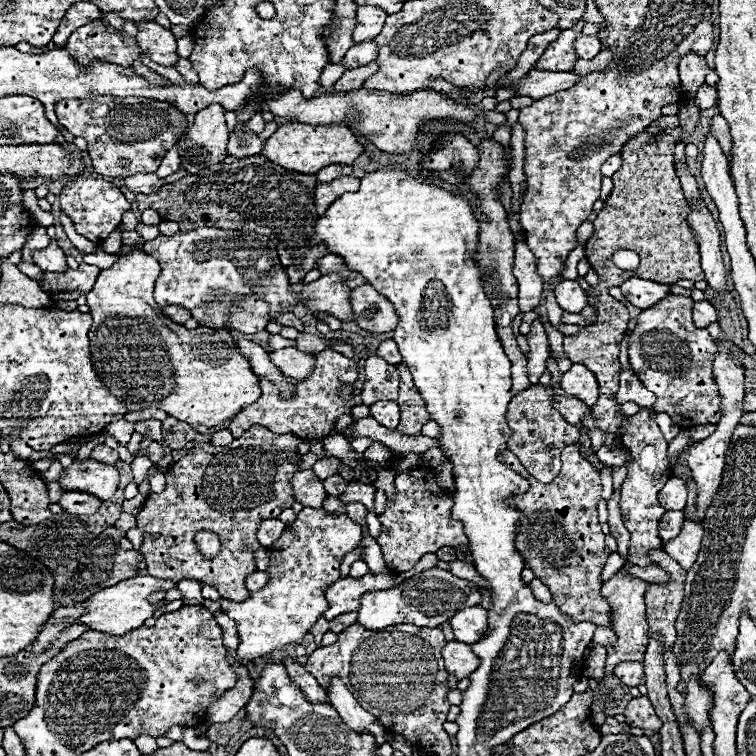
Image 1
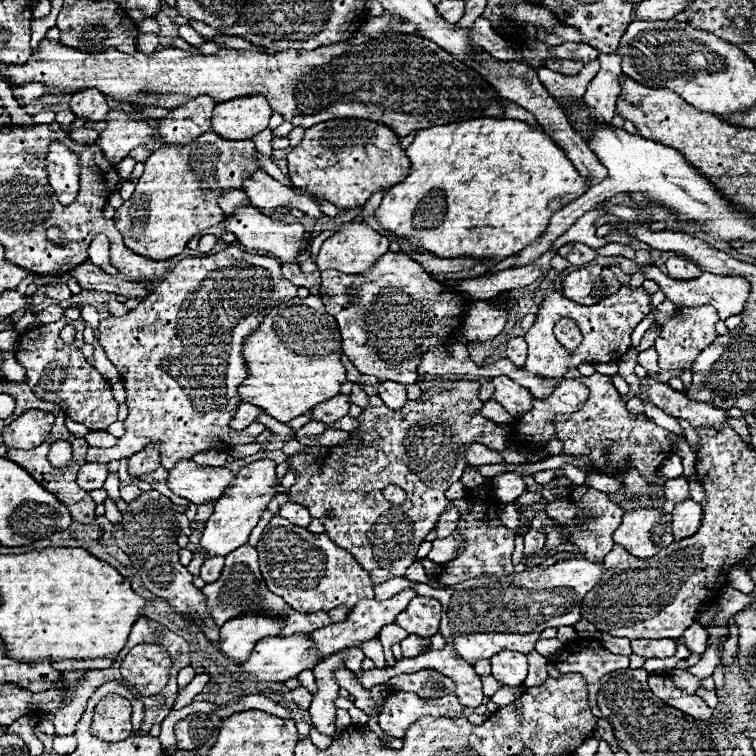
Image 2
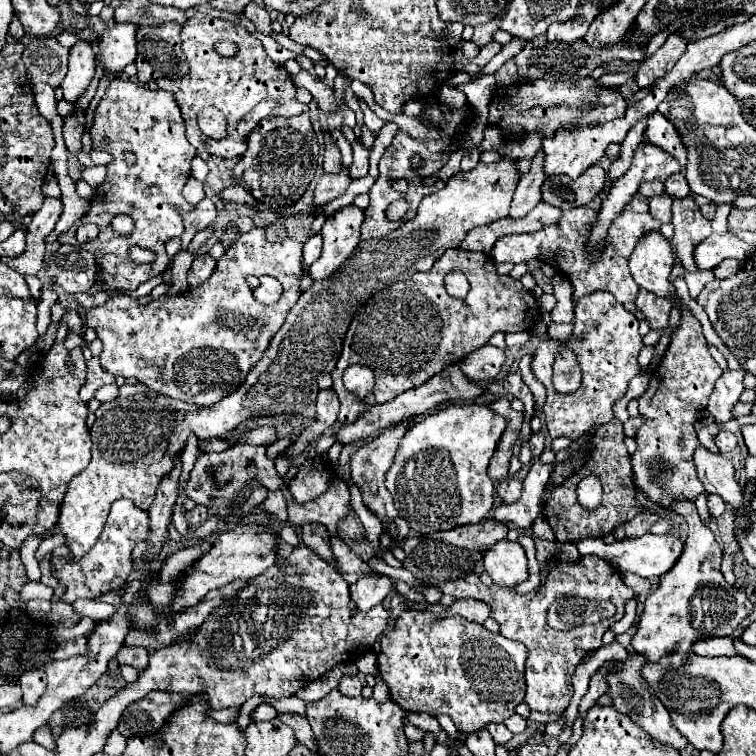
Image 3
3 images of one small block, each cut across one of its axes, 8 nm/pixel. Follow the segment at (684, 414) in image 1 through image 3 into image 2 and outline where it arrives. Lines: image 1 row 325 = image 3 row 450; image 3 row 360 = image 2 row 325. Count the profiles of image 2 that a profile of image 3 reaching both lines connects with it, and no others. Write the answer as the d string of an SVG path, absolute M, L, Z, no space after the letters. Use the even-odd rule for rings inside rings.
M678 306L676 312L670 316L670 320L666 320L662 324L662 330L654 342L654 348L658 350L658 364L662 370L680 370L680 368L690 368L692 362L696 360L696 356L706 350L716 338L716 322L718 322L718 314L712 306L696 306L696 308L684 308Z

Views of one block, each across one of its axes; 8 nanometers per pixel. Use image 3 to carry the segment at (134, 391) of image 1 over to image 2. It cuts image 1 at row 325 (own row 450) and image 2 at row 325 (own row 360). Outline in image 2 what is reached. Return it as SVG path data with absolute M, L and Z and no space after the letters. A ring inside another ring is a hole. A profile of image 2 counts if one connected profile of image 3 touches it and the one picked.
M312 294L274 306L244 340L242 354L248 368L248 378L240 384L242 402L260 406L262 414L282 424L334 398L346 382L346 370L340 362L342 338L336 320L326 314L320 298Z

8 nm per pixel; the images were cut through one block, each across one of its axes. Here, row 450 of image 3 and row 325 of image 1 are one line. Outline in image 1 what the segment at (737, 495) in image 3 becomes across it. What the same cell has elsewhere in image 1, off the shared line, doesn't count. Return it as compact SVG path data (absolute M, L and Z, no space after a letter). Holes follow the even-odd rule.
M696 302L694 304L694 324L698 328L708 328L710 324L718 322L718 314L716 314L716 308L710 304L710 302Z

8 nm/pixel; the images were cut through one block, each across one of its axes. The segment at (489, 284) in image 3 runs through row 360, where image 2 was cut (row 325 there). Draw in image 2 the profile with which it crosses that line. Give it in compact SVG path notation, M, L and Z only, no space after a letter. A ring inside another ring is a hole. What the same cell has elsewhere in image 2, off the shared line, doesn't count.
M388 252L376 260L376 266L364 274L340 274L340 270L324 270L320 284L320 298L326 312L332 314L340 326L342 348L360 374L392 380L400 384L414 384L420 380L416 366L426 350L436 344L456 340L462 316L472 300L462 292L450 292L436 282L424 268L404 254ZM354 288L356 304L348 304L346 290Z

